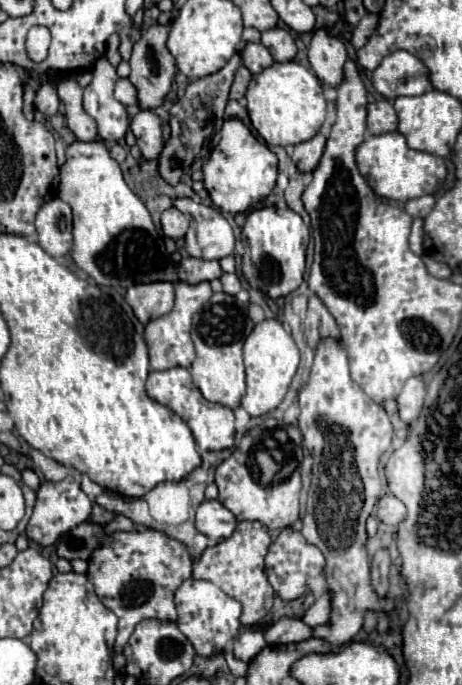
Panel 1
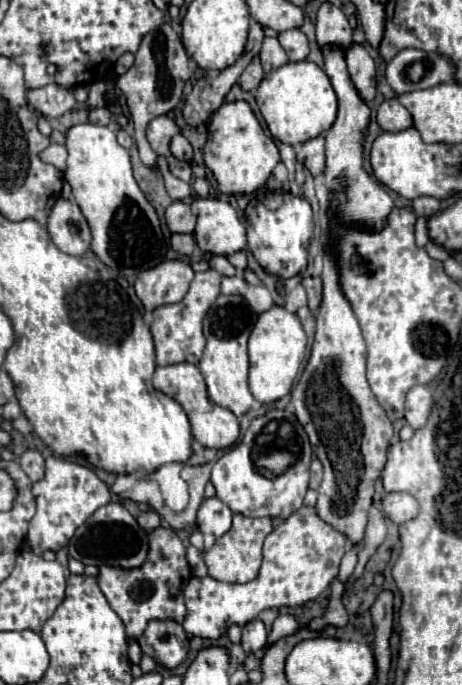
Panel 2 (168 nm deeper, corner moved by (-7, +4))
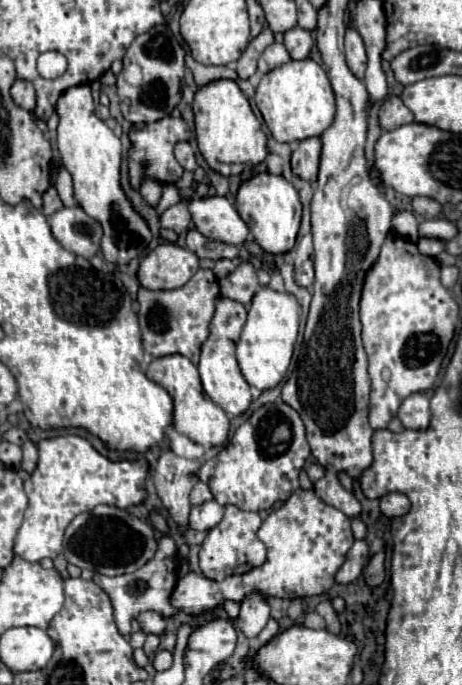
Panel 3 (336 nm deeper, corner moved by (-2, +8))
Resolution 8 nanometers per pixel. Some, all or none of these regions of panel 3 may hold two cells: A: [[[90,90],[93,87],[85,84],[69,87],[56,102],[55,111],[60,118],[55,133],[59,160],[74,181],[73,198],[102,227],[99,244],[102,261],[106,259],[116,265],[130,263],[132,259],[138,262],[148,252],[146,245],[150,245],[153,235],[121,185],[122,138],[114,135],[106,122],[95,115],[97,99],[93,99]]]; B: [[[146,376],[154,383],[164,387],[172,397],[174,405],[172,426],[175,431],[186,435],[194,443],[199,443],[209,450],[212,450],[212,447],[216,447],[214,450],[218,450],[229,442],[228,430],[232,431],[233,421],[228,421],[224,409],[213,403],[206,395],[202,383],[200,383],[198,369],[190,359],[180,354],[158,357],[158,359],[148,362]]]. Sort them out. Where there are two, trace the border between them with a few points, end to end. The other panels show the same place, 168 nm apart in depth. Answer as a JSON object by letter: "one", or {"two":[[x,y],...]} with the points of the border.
{"A":"one","B":"one"}

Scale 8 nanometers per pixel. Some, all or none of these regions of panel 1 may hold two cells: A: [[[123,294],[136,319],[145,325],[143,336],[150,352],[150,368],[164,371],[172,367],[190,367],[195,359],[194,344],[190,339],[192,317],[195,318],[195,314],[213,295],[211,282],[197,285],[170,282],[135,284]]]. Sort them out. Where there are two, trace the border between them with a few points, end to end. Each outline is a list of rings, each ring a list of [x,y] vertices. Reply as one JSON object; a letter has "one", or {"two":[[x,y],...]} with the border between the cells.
{"A":{"two":[[175,284],[173,307],[165,314],[152,318],[146,325]]}}

